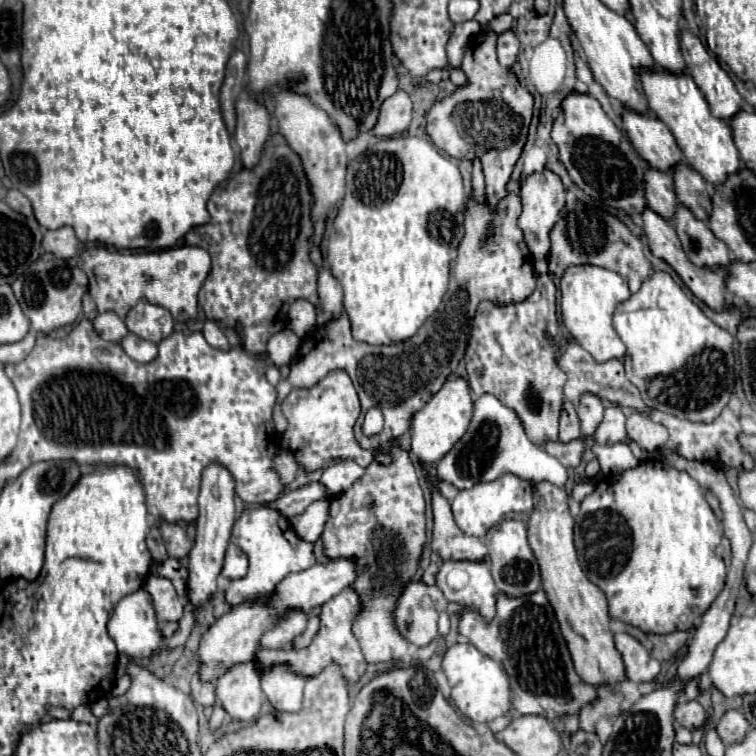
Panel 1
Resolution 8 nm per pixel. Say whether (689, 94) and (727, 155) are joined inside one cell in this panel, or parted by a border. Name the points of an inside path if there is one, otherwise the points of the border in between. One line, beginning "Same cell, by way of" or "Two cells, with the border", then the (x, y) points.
Same cell, by way of (693, 125), (709, 144)

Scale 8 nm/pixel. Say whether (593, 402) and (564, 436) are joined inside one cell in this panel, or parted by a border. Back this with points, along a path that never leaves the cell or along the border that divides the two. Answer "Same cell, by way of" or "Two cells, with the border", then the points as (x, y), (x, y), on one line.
Two cells, with the border (577, 406), (576, 411), (580, 420), (582, 438)

